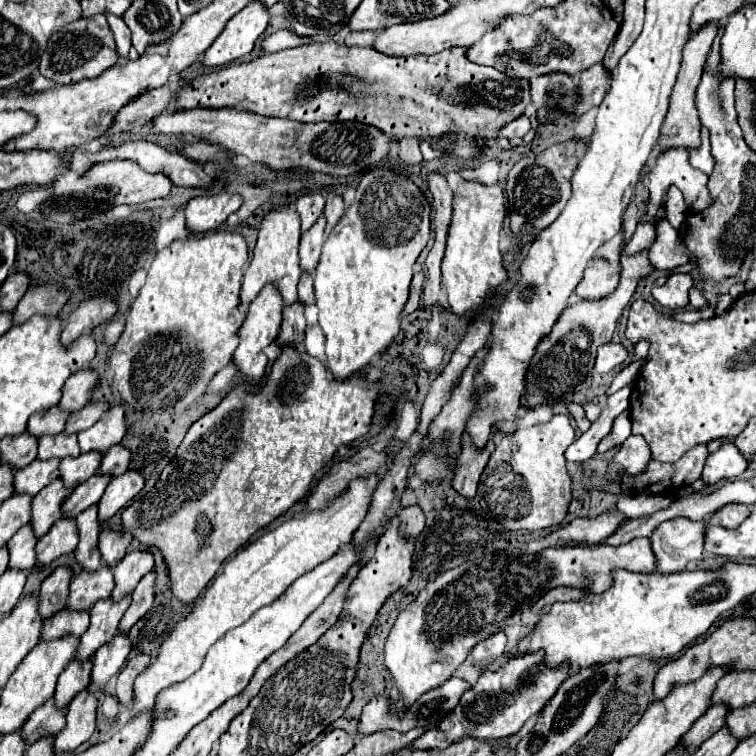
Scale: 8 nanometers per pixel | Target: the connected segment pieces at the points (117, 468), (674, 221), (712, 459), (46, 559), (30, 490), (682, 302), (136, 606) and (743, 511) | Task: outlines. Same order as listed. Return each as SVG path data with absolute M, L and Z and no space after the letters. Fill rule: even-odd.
M113 445L111 449L105 451L99 473L109 473L109 475L117 477L117 475L121 475L121 473L127 471L129 459L131 459L131 451L129 451L127 447L123 447L123 445Z
M674 185L668 188L666 194L667 219L669 219L670 224L675 229L678 229L684 221L687 211L684 197L681 191Z
M725 441L715 453L707 457L703 477L711 485L715 485L721 479L731 479L731 477L741 475L745 469L747 469L747 461L743 459L741 451L733 443Z
M63 517L57 521L47 535L43 535L37 543L37 563L39 565L49 565L57 557L75 551L79 539L77 523L71 517Z
M35 459L27 467L15 471L15 493L37 495L45 485L59 477L59 459Z
M673 273L663 287L653 287L651 289L651 295L663 307L669 307L673 311L679 311L679 309L683 309L689 303L687 293L689 293L691 287L693 287L691 275L687 275L687 273Z
M149 571L135 587L135 591L131 593L131 605L125 611L121 623L119 623L119 631L127 633L137 619L141 619L153 605L153 597L155 597L155 571Z
M727 503L721 509L715 511L715 515L711 517L711 523L717 523L721 527L739 527L739 523L743 523L749 517L751 509L747 505L741 503Z

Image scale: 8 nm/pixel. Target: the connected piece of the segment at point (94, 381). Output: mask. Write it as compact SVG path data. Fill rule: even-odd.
M95 369L75 371L63 385L63 397L61 397L59 407L69 413L79 411L91 401L91 395L97 385L99 385L99 373Z

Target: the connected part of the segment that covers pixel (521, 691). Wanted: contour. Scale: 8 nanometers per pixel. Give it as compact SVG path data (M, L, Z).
M519 655L509 659L499 671L483 671L479 679L465 691L455 705L455 709L441 719L433 729L425 731L411 749L445 749L451 743L463 737L475 737L481 741L499 739L517 733L523 723L537 711L545 707L545 703L555 695L559 685L567 679L569 669L561 667L561 671L549 671L541 667L541 655Z

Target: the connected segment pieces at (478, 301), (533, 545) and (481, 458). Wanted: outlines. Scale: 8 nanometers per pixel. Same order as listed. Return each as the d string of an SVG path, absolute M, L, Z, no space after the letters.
M477 179L461 181L453 199L453 217L447 233L447 247L441 263L447 303L455 315L477 311L503 287L507 271L501 263L499 233L505 219L505 193L499 183L485 185Z
M619 511L601 513L599 517L587 517L587 519L573 519L571 523L563 525L561 529L549 533L547 537L541 537L537 541L531 541L527 545L529 553L537 553L545 547L573 547L573 545L597 545L603 543L609 535L617 531L621 523L625 523L627 517Z
M469 435L463 437L463 451L459 455L459 467L455 469L455 477L453 477L453 489L461 497L467 497L467 499L475 497L479 475L483 473L493 447L495 443L491 439L489 447L485 447L485 451L479 453L479 451L473 451L473 443L469 443Z

